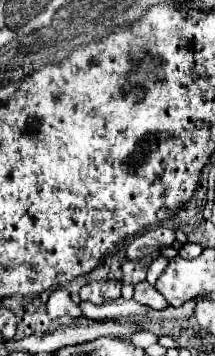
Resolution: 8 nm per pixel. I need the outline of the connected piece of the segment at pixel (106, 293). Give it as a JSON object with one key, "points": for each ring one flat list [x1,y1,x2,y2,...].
{"points":[[104,280,104,282,90,282,86,284,82,290,80,290,80,298,82,300,88,300,96,306,102,306,106,302,114,302,118,300,122,294,120,294,120,282,116,280]]}

